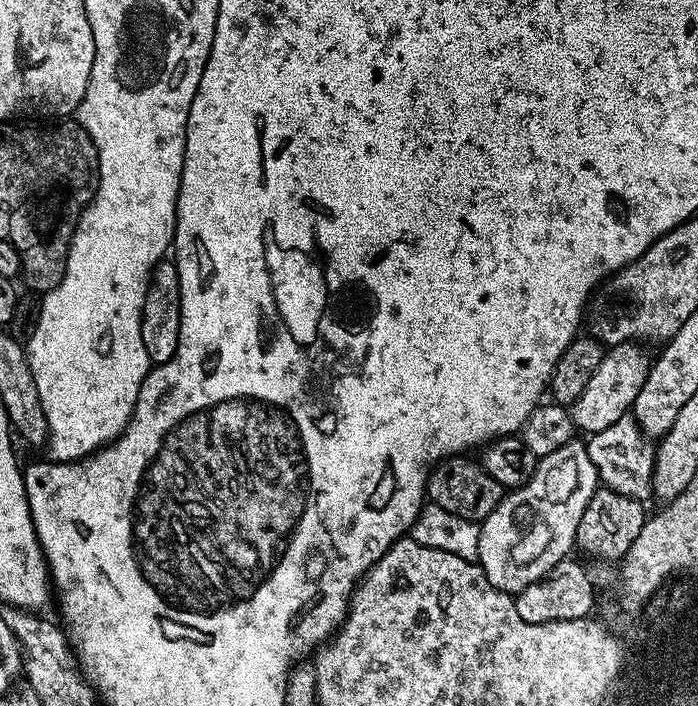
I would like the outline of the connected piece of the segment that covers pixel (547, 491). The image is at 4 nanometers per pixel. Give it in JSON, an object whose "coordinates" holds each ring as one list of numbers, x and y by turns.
{"coordinates":[[573,438,558,446,558,450,539,457,531,478,521,488,511,489,505,494,498,506,480,524,478,563,484,569,486,578,490,578,498,590,509,594,526,590,526,586,541,580,551,568,565,563,569,559,568,551,577,547,578,522,582,522,582,514,586,514,586,506,598,487,594,462,590,462,587,447,581,441,579,444,578,440]]}

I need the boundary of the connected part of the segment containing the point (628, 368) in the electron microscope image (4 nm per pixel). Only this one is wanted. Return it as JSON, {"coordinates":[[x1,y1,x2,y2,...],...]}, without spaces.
{"coordinates":[[639,343,614,344,605,351,602,362,598,362,598,370,590,374,590,382,586,382,586,390,570,406,572,423,584,434,598,430,606,430,606,426,614,426,618,418,622,418,631,409,638,398,638,390,648,377,650,356,643,352]]}

